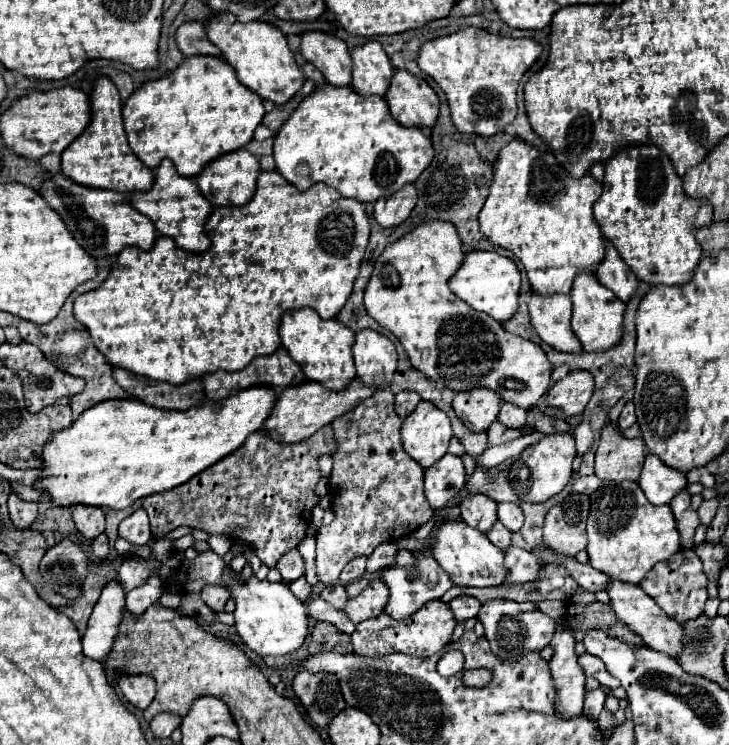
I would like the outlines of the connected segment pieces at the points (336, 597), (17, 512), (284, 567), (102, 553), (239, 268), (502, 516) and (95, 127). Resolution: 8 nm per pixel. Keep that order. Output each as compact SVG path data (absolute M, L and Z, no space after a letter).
M341 583L331 585L331 587L325 587L325 589L321 591L321 597L323 597L327 603L335 605L337 609L343 609L345 603L349 601L349 597L347 597L347 593L345 593L345 587L343 587Z
M11 493L7 505L9 505L9 515L11 515L13 525L17 529L29 529L29 525L37 517L37 503L29 503L29 501L17 499L15 493Z
M297 549L289 551L289 553L283 553L283 557L277 561L275 569L281 573L281 577L285 581L295 581L303 575L303 569L305 569L305 561L301 557L301 553Z
M101 533L97 539L93 539L93 553L99 557L99 559L105 559L109 555L109 543L107 543L107 537L105 533Z
M263 171L259 175L259 181L257 181L255 197L243 207L217 207L211 213L211 217L205 225L205 231L211 239L211 249L201 253L201 255L177 249L177 245L169 243L169 239L165 239L165 237L159 237L151 251L143 251L137 247L125 247L119 253L117 263L111 269L105 283L99 289L83 293L75 299L75 319L87 327L87 331L91 333L95 349L101 351L101 355L105 355L105 359L109 361L111 367L121 367L121 369L133 371L137 375L143 375L143 377L149 377L155 381L167 381L171 385L183 385L185 381L205 377L205 375L219 371L219 369L241 371L245 365L251 363L253 357L267 357L269 353L275 353L281 347L281 337L279 337L277 329L279 329L283 313L289 309L313 307L323 319L335 319L339 315L339 311L343 309L343 305L347 303L347 299L353 291L353 283L359 275L359 267L361 267L365 247L369 241L369 219L365 215L363 203L359 203L357 199L345 199L335 189L331 189L323 183L317 183L307 191L297 191L277 171L271 171L271 173Z
M499 503L497 509L499 509L499 521L509 531L519 531L521 529L525 515L523 515L523 511L521 511L519 505L515 505L515 503Z
M99 77L95 81L91 93L91 111L93 119L85 133L77 137L63 153L61 153L61 171L77 185L89 185L93 189L113 189L119 193L133 193L133 191L149 191L153 187L153 171L145 167L129 149L123 117L121 117L121 99L117 87L107 79Z

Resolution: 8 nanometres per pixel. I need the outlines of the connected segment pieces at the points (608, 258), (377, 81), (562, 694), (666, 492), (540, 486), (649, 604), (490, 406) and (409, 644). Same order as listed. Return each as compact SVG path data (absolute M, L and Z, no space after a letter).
M609 243L605 249L605 259L597 269L597 279L601 285L611 289L623 303L627 303L633 297L639 285L635 273L621 261L619 253L613 251L613 245Z
M377 41L365 43L351 51L353 81L351 87L361 95L385 97L393 77L393 65Z
M559 627L551 641L555 655L549 661L551 677L557 689L555 709L557 715L577 717L583 713L583 697L585 697L585 673L577 663L575 639L573 633L565 627Z
M647 455L639 487L643 489L649 503L669 505L669 501L673 501L673 497L687 487L687 477L681 471L669 469L663 461L659 461L659 457Z
M555 433L555 435L545 435L537 445L527 447L521 453L521 459L515 461L509 469L507 481L517 493L519 501L531 501L531 503L541 503L551 499L553 495L561 493L565 485L571 479L571 465L575 459L575 439L569 433Z
M613 581L609 583L609 597L611 597L611 607L617 613L617 617L629 625L641 639L643 643L653 649L653 651L661 651L669 657L679 657L683 653L683 645L685 645L685 631L683 625L673 621L671 617L665 615L665 611L659 609L659 605L653 603L653 599L649 595L643 593L643 589L639 585L629 585L623 581Z
M471 389L455 393L453 411L473 431L487 431L497 419L501 409L501 397L491 389Z
M429 601L417 613L413 613L409 619L403 619L403 621L395 621L387 613L361 621L357 625L355 633L351 635L351 643L353 643L355 653L363 655L363 657L381 657L381 655L389 655L389 653L405 653L411 657L429 657L429 655L435 655L437 651L441 651L451 641L455 625L457 625L457 621L447 603Z

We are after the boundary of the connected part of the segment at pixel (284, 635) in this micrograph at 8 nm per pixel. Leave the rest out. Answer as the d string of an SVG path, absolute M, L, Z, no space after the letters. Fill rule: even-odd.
M235 573L235 581L231 581L227 589L237 601L237 611L233 613L237 633L251 651L257 655L283 655L297 651L305 643L305 637L309 635L307 605L301 603L287 585L259 581L257 577L251 577L241 585L239 575Z

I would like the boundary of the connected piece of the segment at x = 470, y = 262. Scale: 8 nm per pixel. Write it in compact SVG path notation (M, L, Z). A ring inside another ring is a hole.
M471 251L467 253L461 269L451 277L449 281L451 291L463 299L469 307L491 315L497 321L509 321L517 309L519 309L519 287L521 287L521 275L517 265L495 251Z

